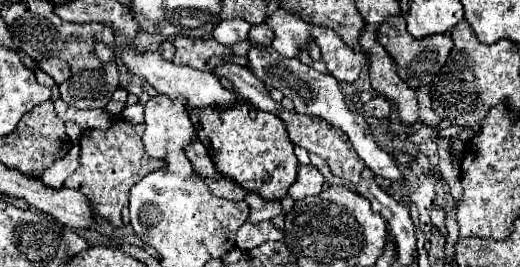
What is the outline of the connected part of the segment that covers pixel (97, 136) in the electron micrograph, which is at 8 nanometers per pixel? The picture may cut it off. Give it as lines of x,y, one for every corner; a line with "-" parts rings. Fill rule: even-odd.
118,119
114,127
106,131
86,129
80,139
80,167
64,181
64,187
82,191
90,197
94,211
106,217
114,227
122,225
122,207
128,205
130,189
148,173
160,169
164,163
150,157
142,143
142,125
130,125
126,119

